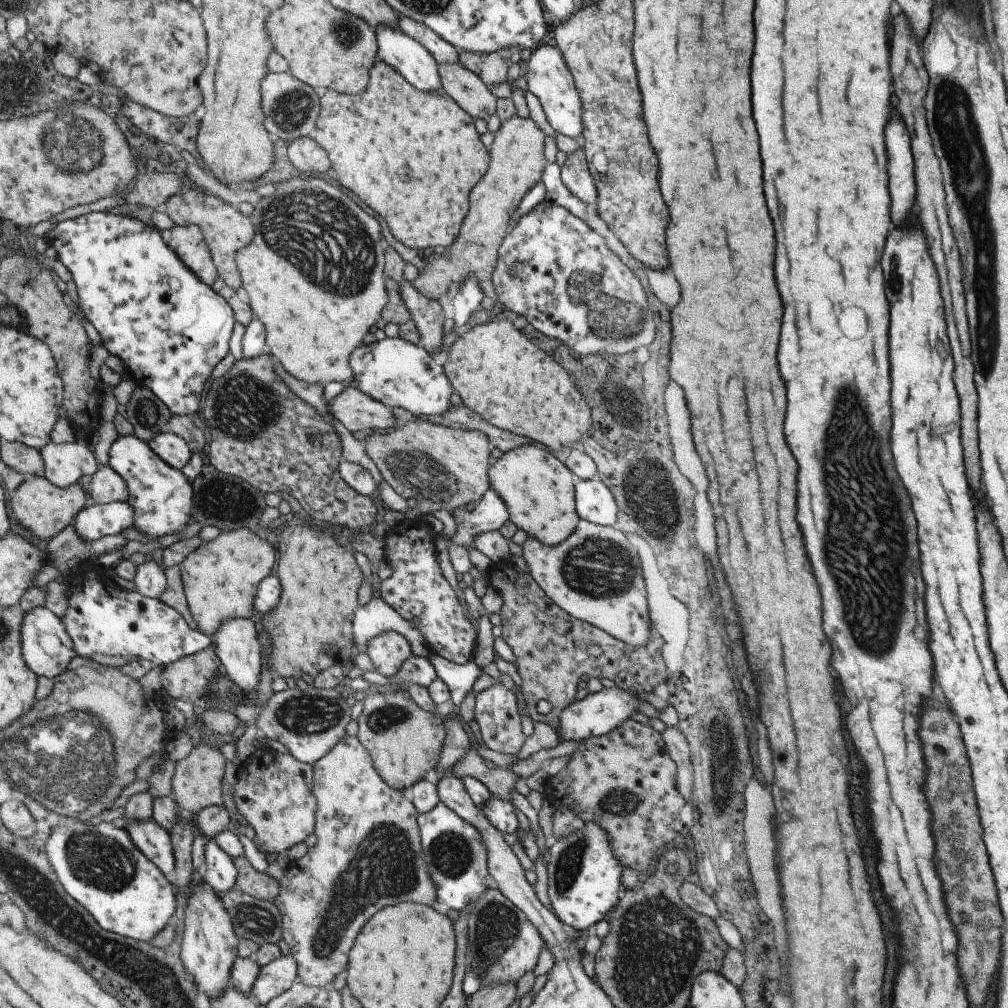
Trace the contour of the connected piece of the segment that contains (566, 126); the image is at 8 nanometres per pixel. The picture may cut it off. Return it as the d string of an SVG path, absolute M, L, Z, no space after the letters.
M543 44L528 55L527 62L528 72L525 77L528 88L540 101L550 126L568 137L580 139L584 129L582 96L576 87L574 73L571 72L562 50L558 45Z

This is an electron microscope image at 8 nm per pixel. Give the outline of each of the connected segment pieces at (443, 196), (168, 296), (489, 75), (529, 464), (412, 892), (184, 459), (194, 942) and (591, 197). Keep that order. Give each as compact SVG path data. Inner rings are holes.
M379 58L375 63L375 66L370 70L370 82L369 87L366 88L364 93L351 94L340 93L337 91L327 91L321 98L322 110L320 116L317 119L316 130L313 134L314 139L323 147L328 150L331 160L333 160L333 170L339 174L339 182L355 192L359 198L363 198L371 208L379 210L391 224L395 236L411 246L411 248L433 248L433 246L445 246L449 247L449 244L453 244L457 240L457 236L461 234L461 226L463 226L463 220L465 216L469 214L469 194L471 190L482 182L482 178L486 175L491 164L490 150L487 150L487 146L483 144L481 140L481 134L477 132L475 128L475 118L471 116L444 88L435 92L425 92L419 90L414 84L411 84L406 77L393 68L389 63Z
M94 211L86 215L81 215L74 219L68 219L59 223L49 231L45 237L48 244L57 250L57 258L71 272L74 282L77 284L79 296L78 306L84 313L84 316L93 324L103 339L104 347L113 356L118 356L126 364L131 377L142 387L151 389L163 402L171 409L172 415L197 414L201 410L201 394L203 386L211 378L215 366L218 366L221 360L229 355L229 342L231 334L235 328L235 311L234 308L219 294L212 286L203 282L180 258L163 238L162 231L153 228L149 223L137 220L129 214L113 214L109 211Z
M460 51L460 60L469 70L481 76L485 84L490 88L495 84L507 82L510 61L505 60L501 54L481 54L469 51Z
M538 443L526 444L496 459L489 476L492 489L507 505L510 520L529 536L552 547L573 536L581 518L576 504L576 474L547 448Z
M345 737L329 754L326 754L321 760L314 764L314 793L318 800L318 812L316 816L316 832L317 842L305 855L296 861L292 861L281 884L281 894L275 900L276 905L283 915L283 939L291 950L291 954L295 957L298 964L299 980L303 984L323 988L329 982L333 982L343 971L346 971L350 963L350 952L354 947L357 936L361 934L363 926L369 922L369 918L373 918L379 910L387 908L389 904L399 904L399 902L423 902L423 904L437 904L438 888L427 866L425 854L423 854L423 844L421 844L421 832L419 832L419 824L417 824L418 808L409 802L403 792L393 788L379 774L378 769L374 765L374 757L370 755L367 747L355 737Z
M170 432L161 433L149 444L163 460L166 460L176 470L183 470L194 455L190 449L191 443L185 442L181 436Z
M201 884L195 886L185 910L184 935L180 951L189 974L199 984L200 990L211 999L217 999L231 988L233 966L239 958L238 946L241 940L238 932L235 932L234 919L221 896L222 894L217 894L213 888L207 890Z
M582 148L568 155L568 160L562 167L563 182L583 200L585 206L597 202L597 191L588 167Z

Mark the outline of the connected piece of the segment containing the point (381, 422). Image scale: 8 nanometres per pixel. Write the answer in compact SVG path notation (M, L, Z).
M355 386L337 395L330 402L330 409L334 418L353 432L395 428L397 424L395 414L383 401L375 400Z

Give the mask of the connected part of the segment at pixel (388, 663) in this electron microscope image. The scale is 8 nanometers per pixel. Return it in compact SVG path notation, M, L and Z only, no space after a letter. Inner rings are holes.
M385 631L368 644L368 656L384 676L395 676L403 662L414 654L409 640L395 631Z

